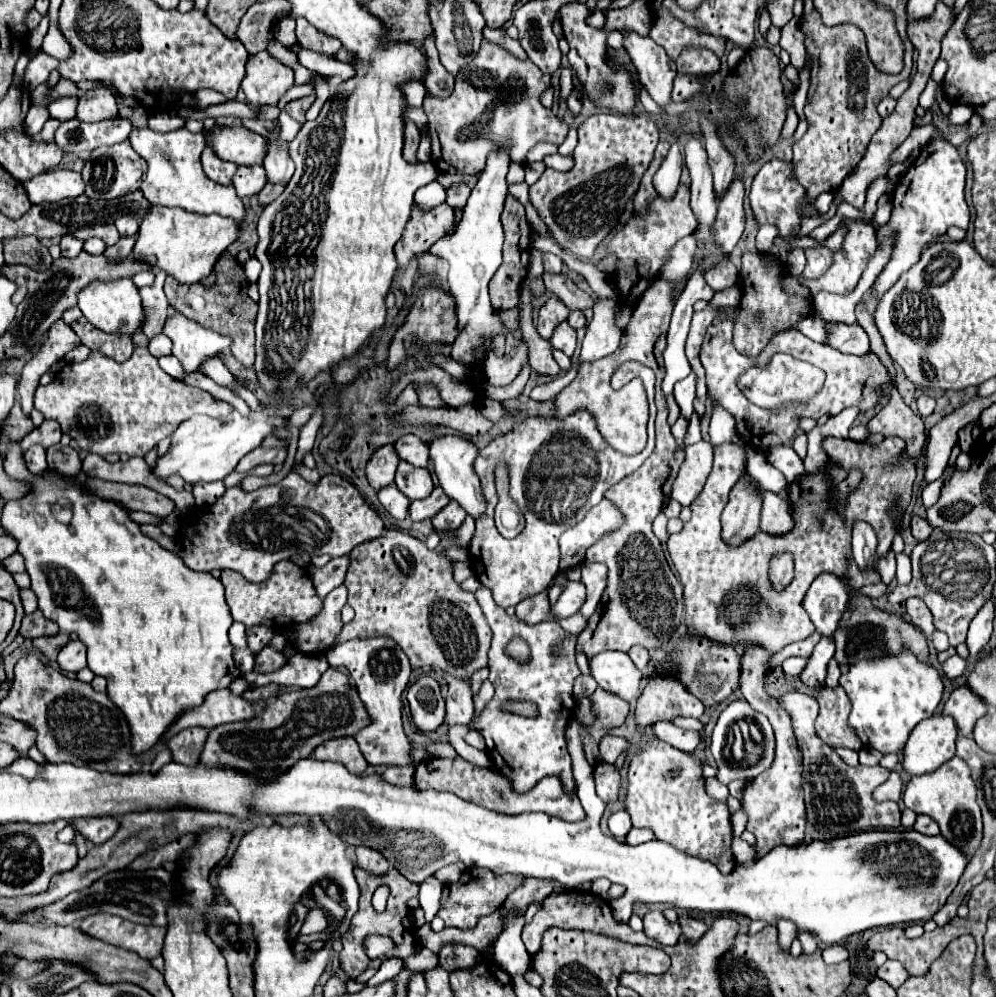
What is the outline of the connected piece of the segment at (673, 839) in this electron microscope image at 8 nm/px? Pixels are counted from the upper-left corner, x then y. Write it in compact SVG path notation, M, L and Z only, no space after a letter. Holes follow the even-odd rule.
M654 740L630 760L626 812L632 816L634 828L654 830L656 840L668 842L676 850L682 850L690 856L710 860L722 872L730 872L734 868L734 856L730 850L730 812L726 808L726 802L714 802L704 792L704 776L698 758L676 750L666 742ZM676 766L682 768L680 776L674 780L664 780L664 772Z

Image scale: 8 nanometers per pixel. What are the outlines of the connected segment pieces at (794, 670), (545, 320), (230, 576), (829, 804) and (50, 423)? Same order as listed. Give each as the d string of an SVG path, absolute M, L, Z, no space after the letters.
M792 656L782 662L781 667L786 676L799 676L808 663L809 658Z
M550 296L550 298L542 304L542 308L540 308L540 312L538 312L536 328L538 328L540 336L542 336L544 340L550 340L550 336L552 336L552 332L554 332L554 326L558 326L558 322L564 322L564 320L568 318L568 312L570 312L568 306L566 306L560 298Z
M290 560L278 562L274 566L270 578L260 584L246 582L246 578L242 578L242 574L228 570L228 568L222 570L220 580L226 588L226 602L230 606L234 620L242 622L246 628L256 626L256 624L264 624L264 626L272 626L272 628L300 624L300 622L306 622L308 618L312 618L314 614L318 614L318 610L322 608L322 602L316 596L316 590L314 590L314 584L312 584L308 572Z
M792 690L776 698L778 704L790 714L792 728L798 738L800 752L804 756L802 788L806 798L806 816L826 838L836 838L842 834L854 834L874 828L900 828L900 808L896 802L874 802L872 792L878 784L886 782L890 776L888 768L882 766L848 766L834 748L824 744L814 732L814 720L818 714L818 702L804 692Z
M44 420L38 428L34 428L30 434L26 434L20 442L22 450L28 450L34 444L42 444L44 448L50 448L52 444L58 444L62 436L62 428L58 420Z

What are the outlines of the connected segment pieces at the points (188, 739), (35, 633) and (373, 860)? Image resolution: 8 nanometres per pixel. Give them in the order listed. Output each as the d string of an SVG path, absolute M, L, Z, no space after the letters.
M194 726L178 732L168 740L168 748L172 750L172 760L182 762L186 766L198 764L198 750L202 750L202 742L206 740L206 728Z
M36 610L32 614L26 614L20 626L20 636L22 638L38 638L38 636L54 636L58 634L58 624L42 618L42 612Z
M358 846L356 848L356 856L358 856L358 864L366 870L370 870L372 874L384 874L390 864L388 860L374 848L368 848L368 846Z

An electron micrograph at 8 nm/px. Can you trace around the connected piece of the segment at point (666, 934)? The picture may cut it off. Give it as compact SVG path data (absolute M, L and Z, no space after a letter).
M648 912L644 918L644 932L660 944L676 944L680 938L678 922L668 922L662 912Z

